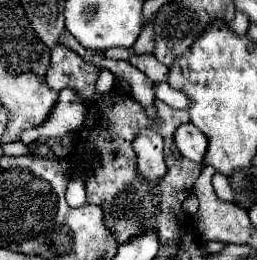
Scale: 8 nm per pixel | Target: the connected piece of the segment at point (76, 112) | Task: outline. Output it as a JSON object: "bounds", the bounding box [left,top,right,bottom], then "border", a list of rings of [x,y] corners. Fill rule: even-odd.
{"bounds":[22,89,86,143],"border":[[[62,89],[58,97],[58,109],[50,115],[50,121],[42,125],[42,129],[34,129],[34,133],[26,133],[22,143],[32,143],[36,137],[62,137],[66,133],[76,133],[84,125],[86,107],[74,89]]]}

